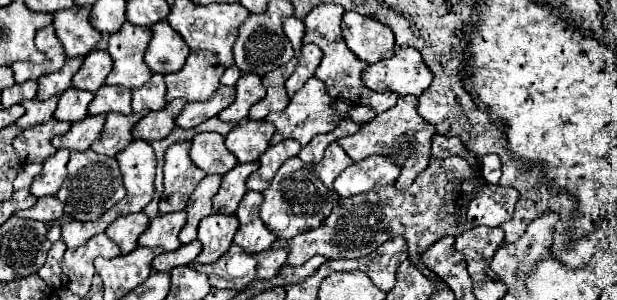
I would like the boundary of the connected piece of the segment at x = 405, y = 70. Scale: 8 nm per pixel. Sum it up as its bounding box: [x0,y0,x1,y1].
[362,46,432,96]

